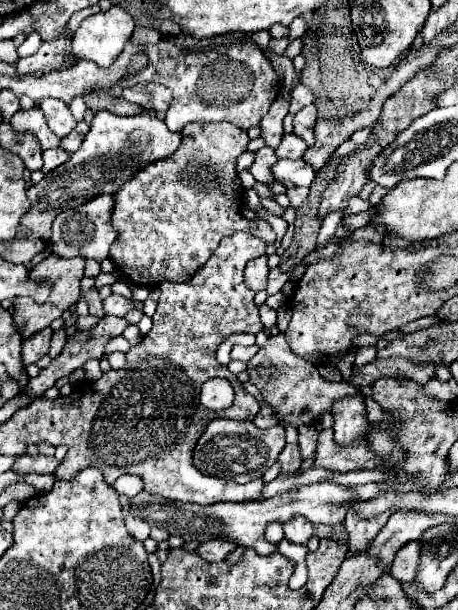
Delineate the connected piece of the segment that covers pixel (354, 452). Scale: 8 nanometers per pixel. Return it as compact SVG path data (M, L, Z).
M321 430L313 466L327 468L333 472L349 472L349 470L371 470L377 466L377 462L373 458L373 452L365 444L365 438L361 438L353 446L341 448L333 442L333 430Z

